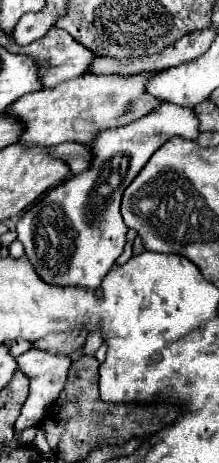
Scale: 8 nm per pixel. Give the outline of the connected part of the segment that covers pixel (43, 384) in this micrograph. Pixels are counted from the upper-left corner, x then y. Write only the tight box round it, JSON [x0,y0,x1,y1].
[16,347,72,431]

